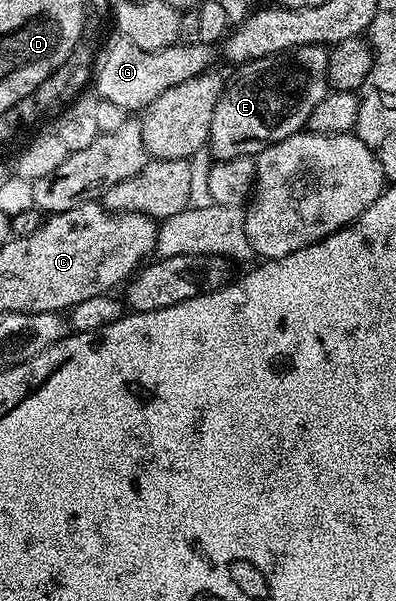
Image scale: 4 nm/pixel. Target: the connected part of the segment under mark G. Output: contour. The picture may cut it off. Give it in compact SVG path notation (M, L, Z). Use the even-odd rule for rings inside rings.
M115 37L112 43L98 48L93 68L93 91L99 99L113 101L113 105L121 105L128 113L141 113L161 93L173 89L173 85L181 85L181 81L196 79L212 70L215 59L210 43L174 43L172 47L146 51L126 37Z

